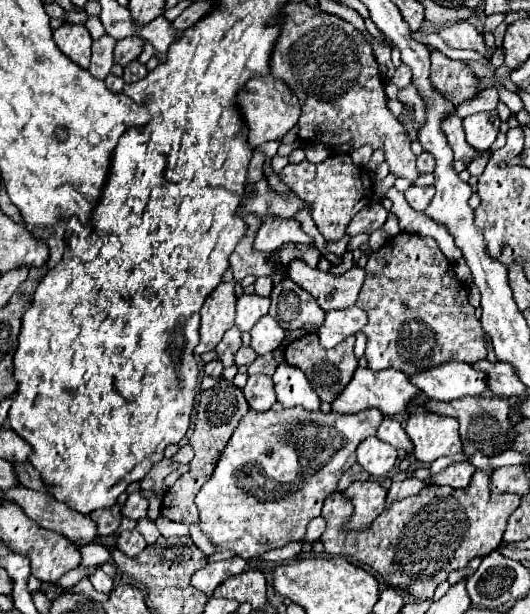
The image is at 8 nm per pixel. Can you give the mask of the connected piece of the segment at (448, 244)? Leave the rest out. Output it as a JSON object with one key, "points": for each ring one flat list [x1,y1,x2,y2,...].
{"points":[[394,188,388,190,388,198,394,202,392,212,398,216,402,230,414,232,414,234,420,234,420,236,434,238,438,242,440,250,444,252,444,256,448,260,452,260,452,262,456,262,456,260,462,258,462,250,454,244,454,236,450,236,450,232,446,232,446,228,442,228,440,224,434,224,434,220,430,220,426,214,412,210,406,204,404,194,396,192]]}

